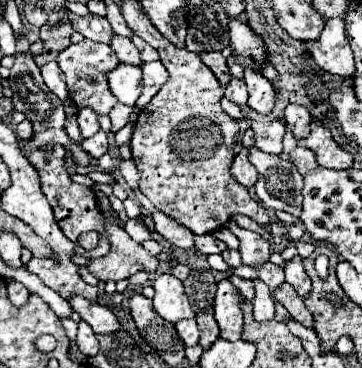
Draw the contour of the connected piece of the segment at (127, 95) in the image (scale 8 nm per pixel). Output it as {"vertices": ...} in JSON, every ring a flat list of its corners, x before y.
{"vertices":[[119,64,115,70,109,72,109,90,111,94,127,106,135,106,137,98,141,96,141,68]]}

